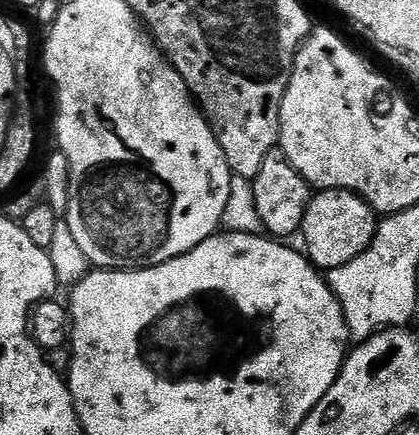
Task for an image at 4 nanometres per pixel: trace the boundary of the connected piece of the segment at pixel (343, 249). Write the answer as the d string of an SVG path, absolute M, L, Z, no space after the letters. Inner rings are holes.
M320 190L312 197L305 212L301 239L307 245L305 253L312 266L326 272L341 268L341 264L349 264L349 260L357 260L375 239L376 229L375 211L358 194L350 194L347 190Z

